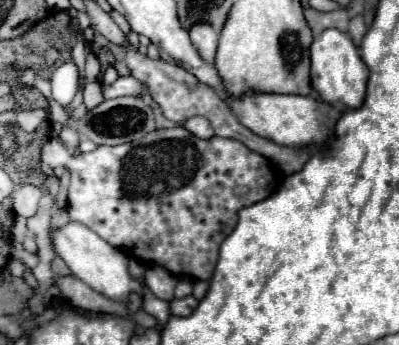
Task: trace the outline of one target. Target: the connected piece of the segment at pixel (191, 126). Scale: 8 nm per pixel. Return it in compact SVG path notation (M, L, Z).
M193 116L185 122L185 128L195 134L197 138L211 138L213 136L213 128L209 126L209 120L207 118L201 118L201 116Z

